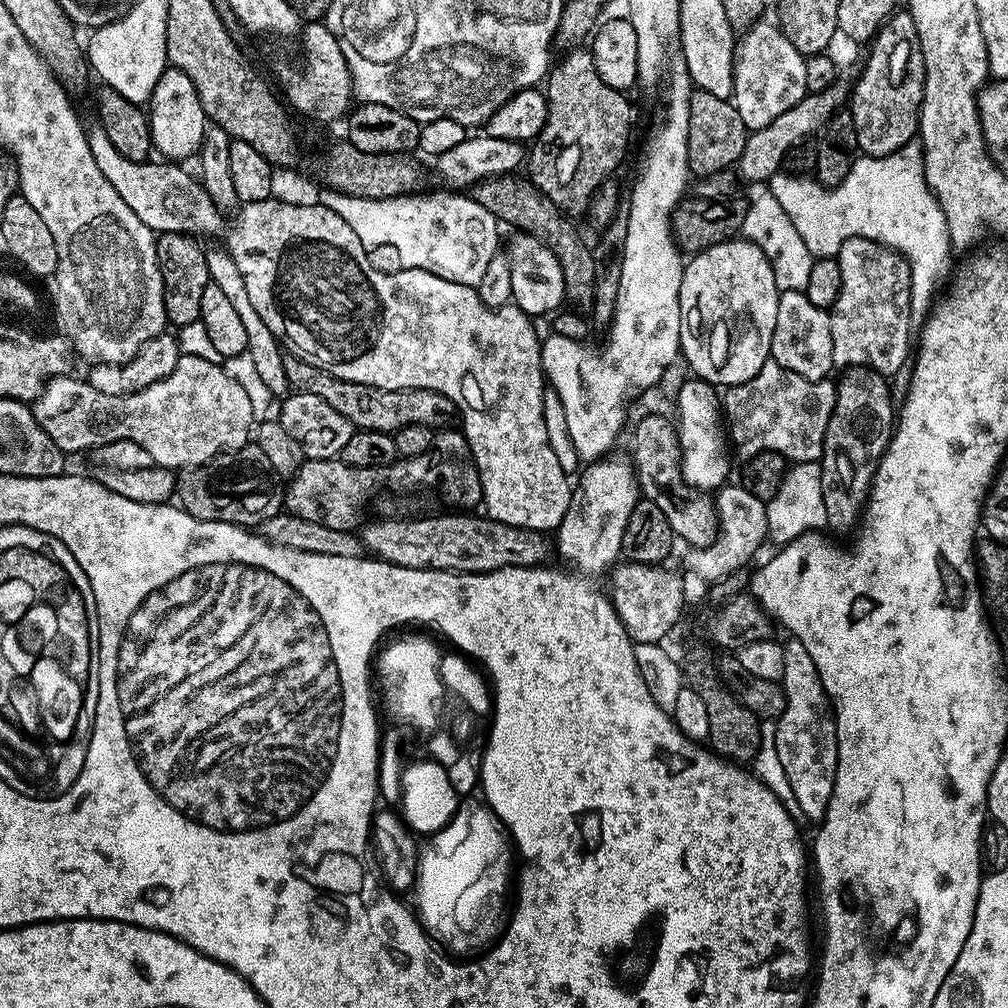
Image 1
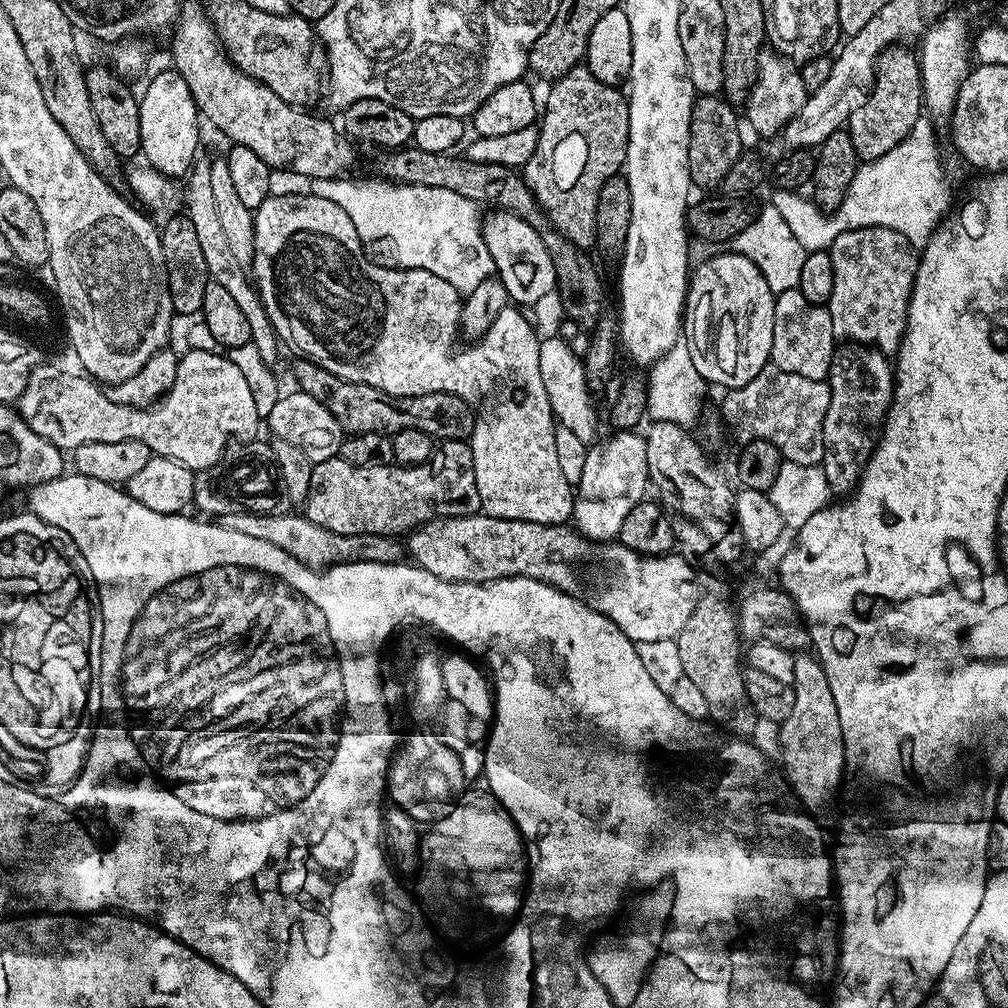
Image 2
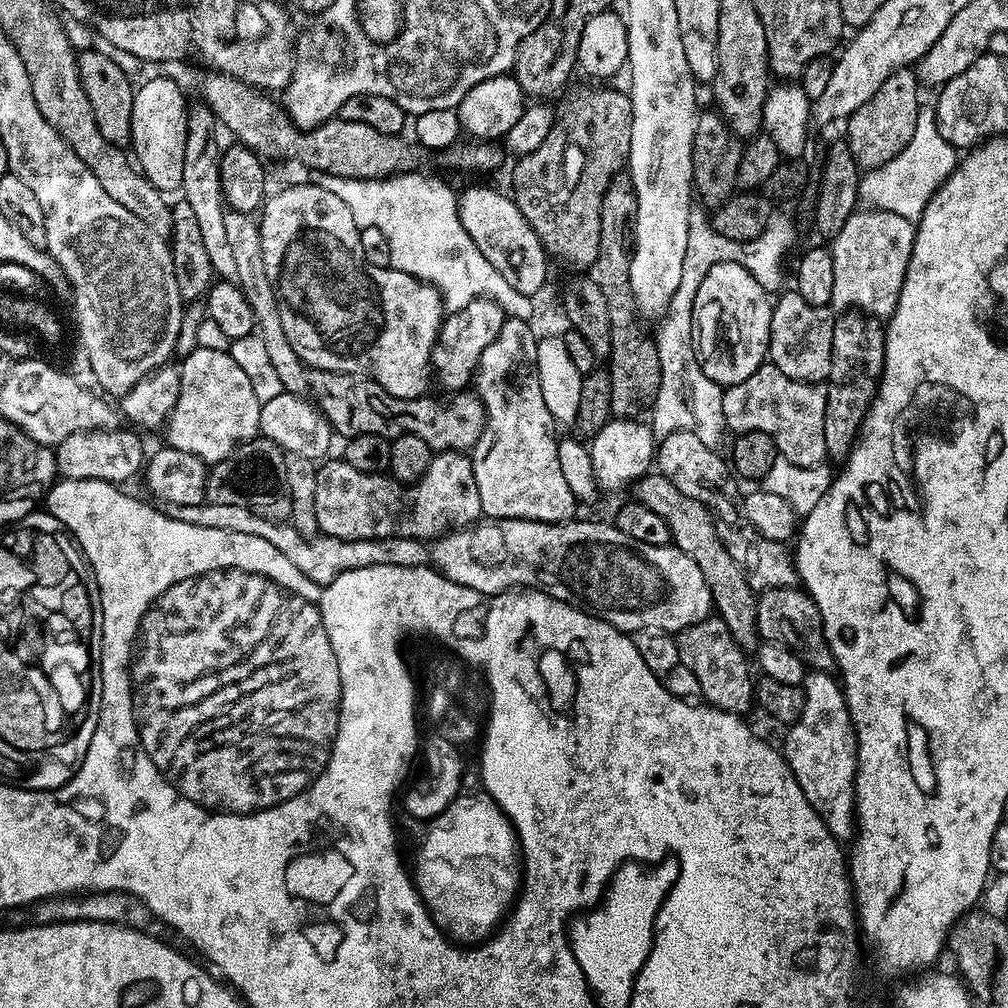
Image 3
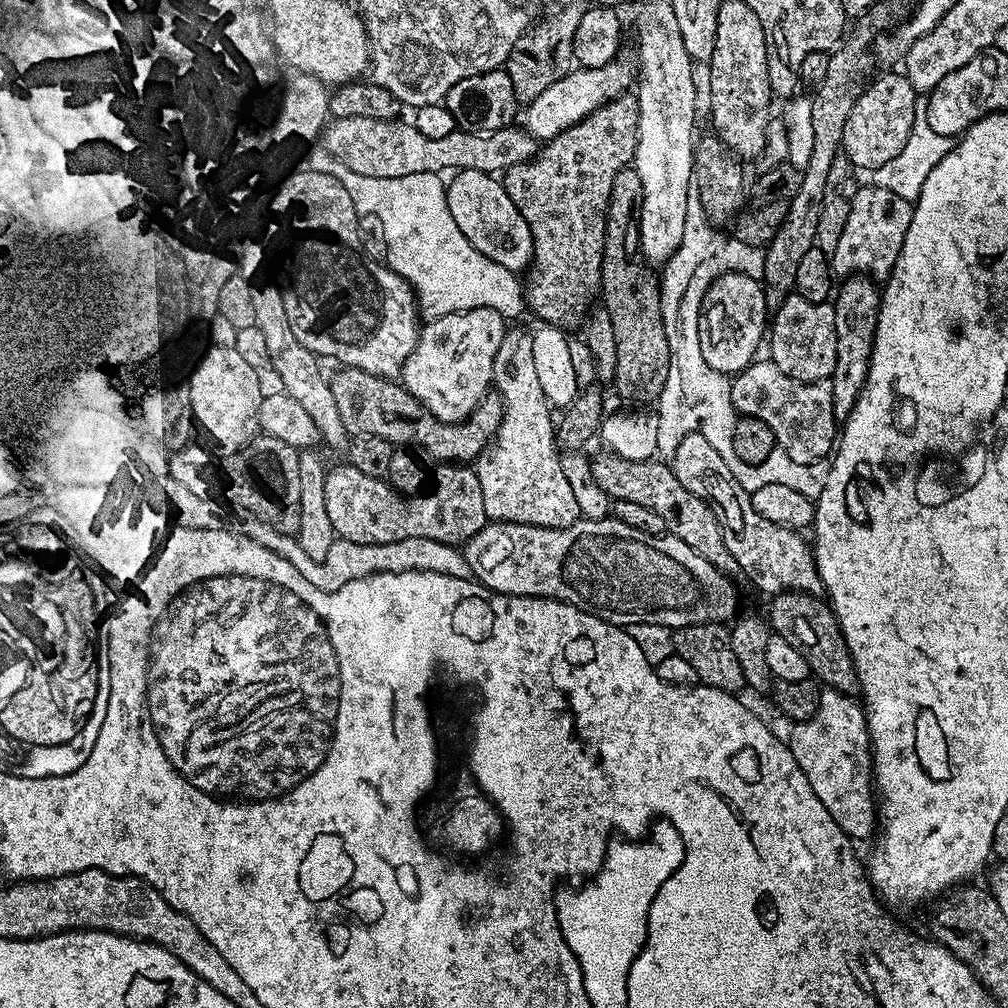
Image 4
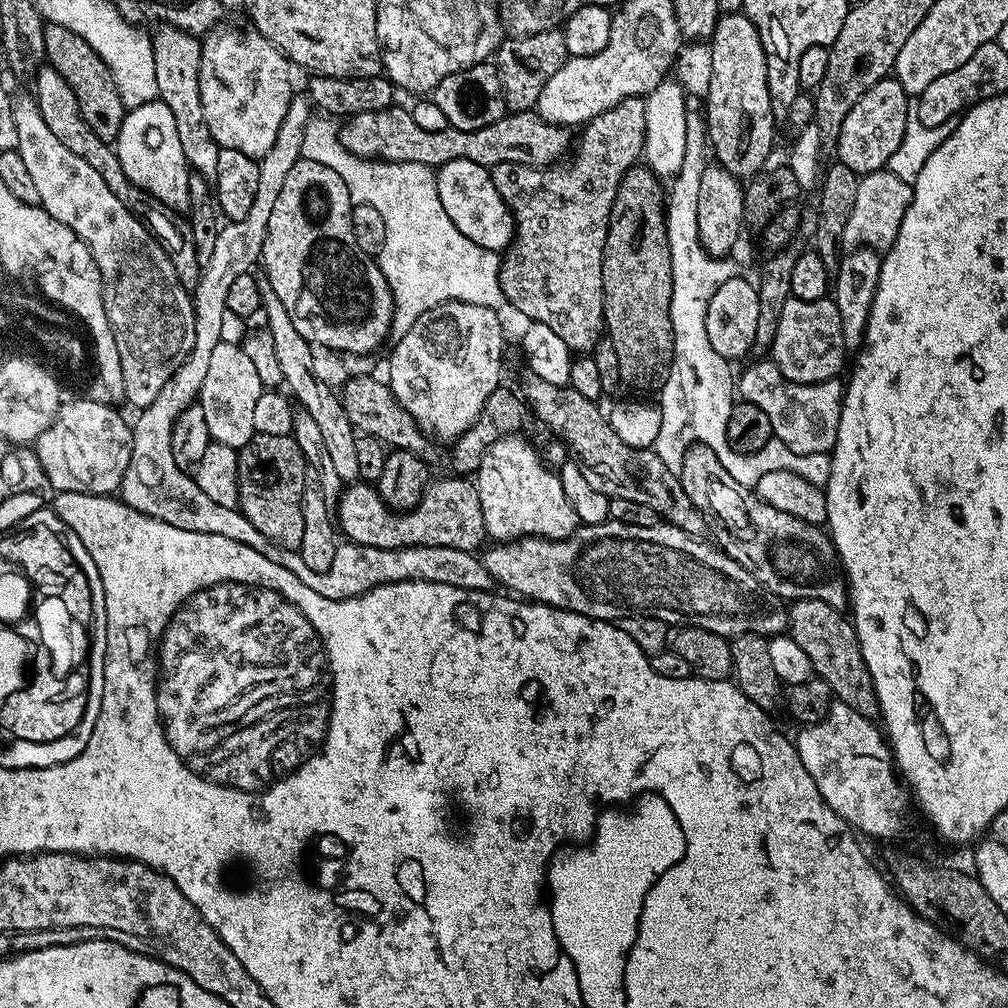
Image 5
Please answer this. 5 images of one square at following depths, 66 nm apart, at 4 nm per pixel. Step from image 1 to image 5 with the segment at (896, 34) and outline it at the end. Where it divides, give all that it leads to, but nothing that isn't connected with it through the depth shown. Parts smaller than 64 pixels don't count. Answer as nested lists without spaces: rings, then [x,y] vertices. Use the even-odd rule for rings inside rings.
[[[895,78],[874,83],[854,103],[842,122],[834,151],[835,159],[850,166],[850,170],[854,170],[859,177],[887,169],[894,150],[898,150],[902,142],[909,119],[910,97],[906,90],[902,90],[900,83]]]

